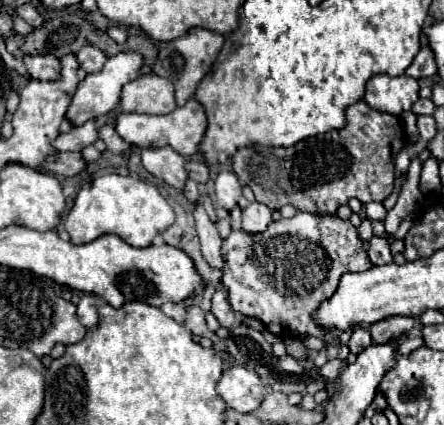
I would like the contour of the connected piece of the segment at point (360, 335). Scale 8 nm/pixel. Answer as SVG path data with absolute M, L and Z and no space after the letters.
M357 329L357 331L351 335L347 347L351 349L353 355L357 355L357 353L361 353L365 347L369 347L371 343L373 343L373 339L371 339L369 331L367 331L367 329Z

